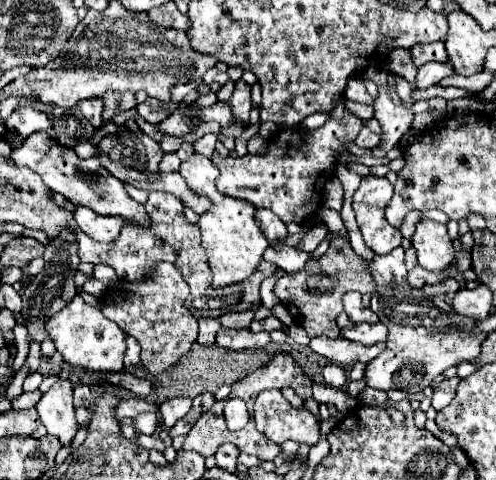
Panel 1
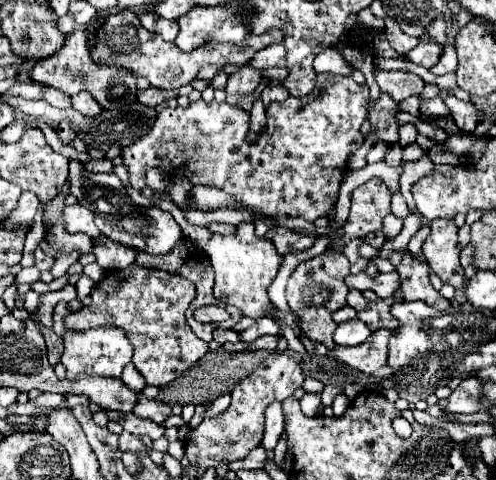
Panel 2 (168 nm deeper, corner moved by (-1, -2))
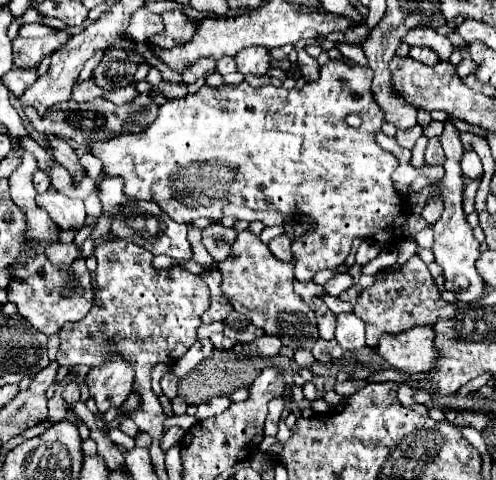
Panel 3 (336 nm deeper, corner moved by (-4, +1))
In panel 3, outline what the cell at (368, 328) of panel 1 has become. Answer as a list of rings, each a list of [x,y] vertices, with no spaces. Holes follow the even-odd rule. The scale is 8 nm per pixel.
[[[339,314],[335,340],[343,350],[357,350],[365,346],[365,324],[353,314]]]

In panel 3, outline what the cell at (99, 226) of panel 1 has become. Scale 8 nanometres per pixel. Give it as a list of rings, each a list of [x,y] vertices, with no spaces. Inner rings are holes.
[[[59,192],[37,194],[37,204],[47,210],[51,220],[59,224],[61,230],[81,230],[85,226],[85,206],[81,200],[67,198]]]

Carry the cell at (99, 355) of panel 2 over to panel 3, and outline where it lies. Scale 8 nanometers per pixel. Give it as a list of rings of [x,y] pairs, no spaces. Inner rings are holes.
[[[111,352],[111,360],[99,368],[91,368],[85,384],[91,396],[97,402],[101,412],[107,412],[111,406],[121,406],[133,388],[133,368],[125,360],[119,360],[115,352]]]

